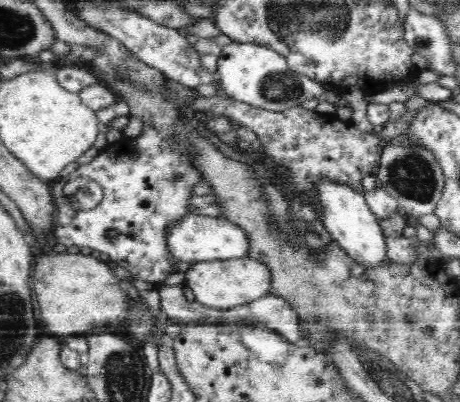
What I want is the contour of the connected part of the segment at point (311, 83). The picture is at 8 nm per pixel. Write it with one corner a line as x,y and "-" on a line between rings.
232,41
221,50
216,73
218,76
218,86
225,90
228,97
269,111
282,112
289,108
301,106
306,100
314,100
314,98
324,98
324,100
327,100
335,107
343,104
340,94
336,95
334,91
326,91
321,84
318,84
309,76
294,72
287,64
285,56
282,56
281,53
276,52
272,48
268,48
266,45
254,44
249,41

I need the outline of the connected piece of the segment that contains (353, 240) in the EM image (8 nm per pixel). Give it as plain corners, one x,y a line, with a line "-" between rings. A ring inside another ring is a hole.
322,180
317,186
319,186
319,194
314,198
317,198
319,206
315,208
319,208
325,214
324,225
326,230
329,230
333,241
359,264
370,268
384,266
388,262
389,254
387,237
382,233
380,220
367,206
365,196
360,192
352,191
350,187
331,183
330,180

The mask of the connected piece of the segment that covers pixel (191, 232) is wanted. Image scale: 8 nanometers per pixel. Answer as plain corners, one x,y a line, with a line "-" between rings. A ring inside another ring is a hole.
191,212
170,228
166,238
170,256
177,260
201,263
213,260
241,259
251,250
251,238
241,226
220,217
201,216

